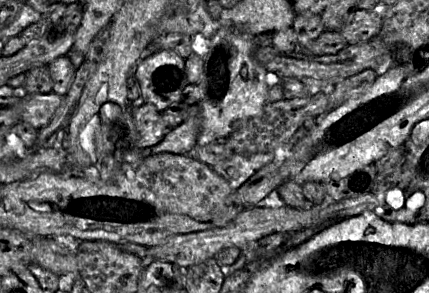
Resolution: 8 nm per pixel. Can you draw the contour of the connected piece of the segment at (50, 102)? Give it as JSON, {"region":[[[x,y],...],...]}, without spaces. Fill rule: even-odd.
{"region":[[[26,94],[23,98],[21,122],[31,124],[36,130],[50,122],[60,106],[62,96],[48,94]]]}

